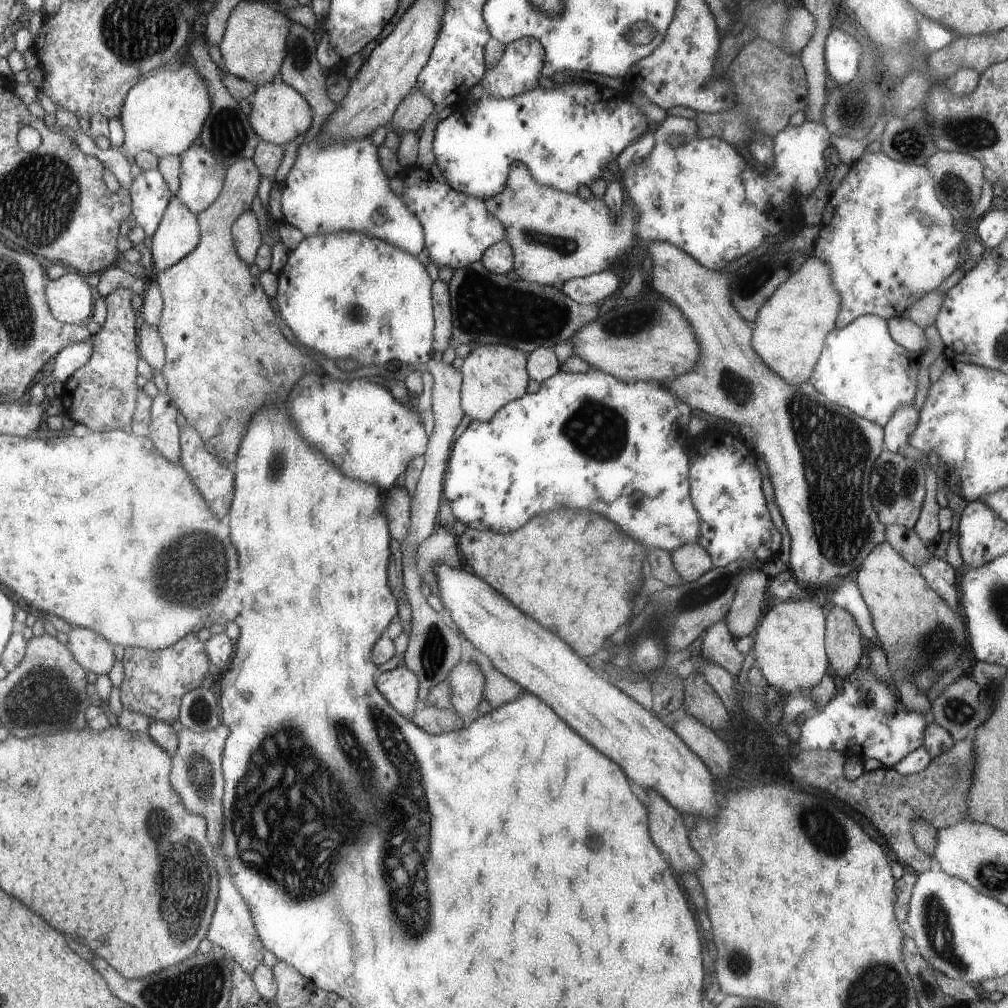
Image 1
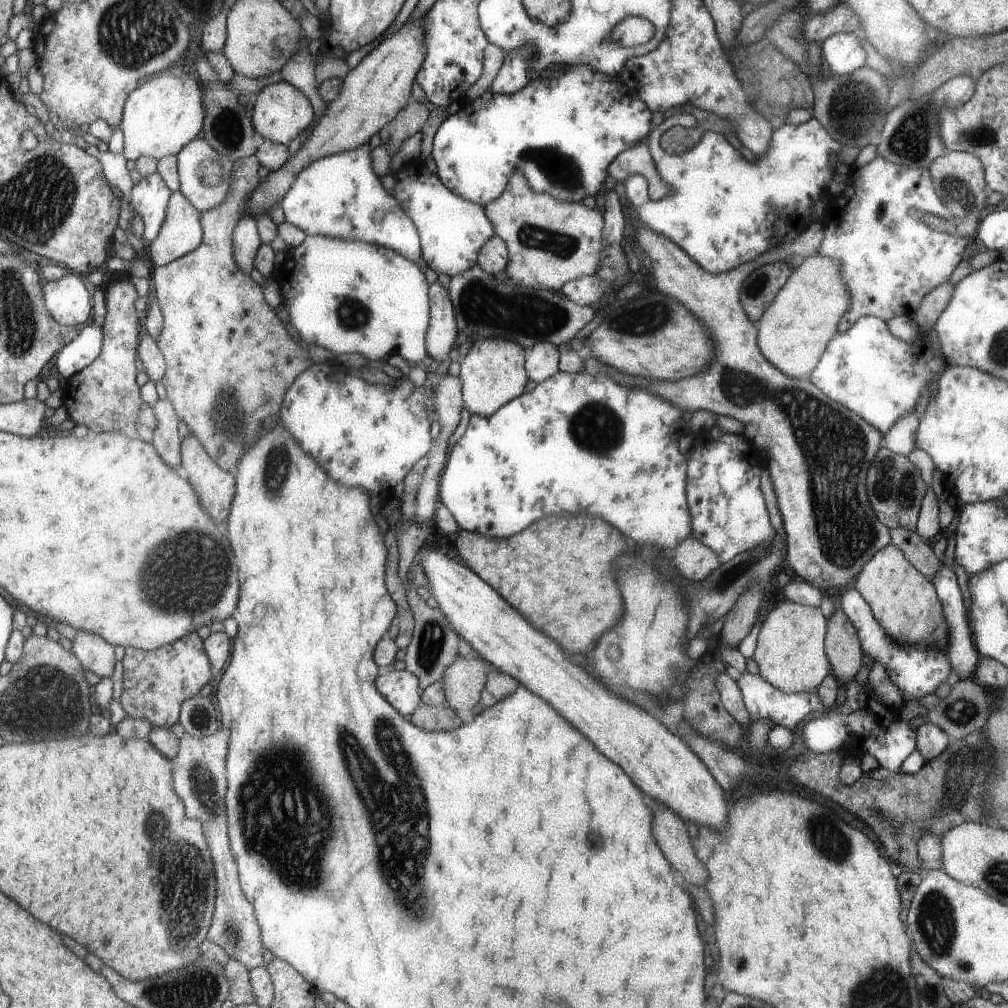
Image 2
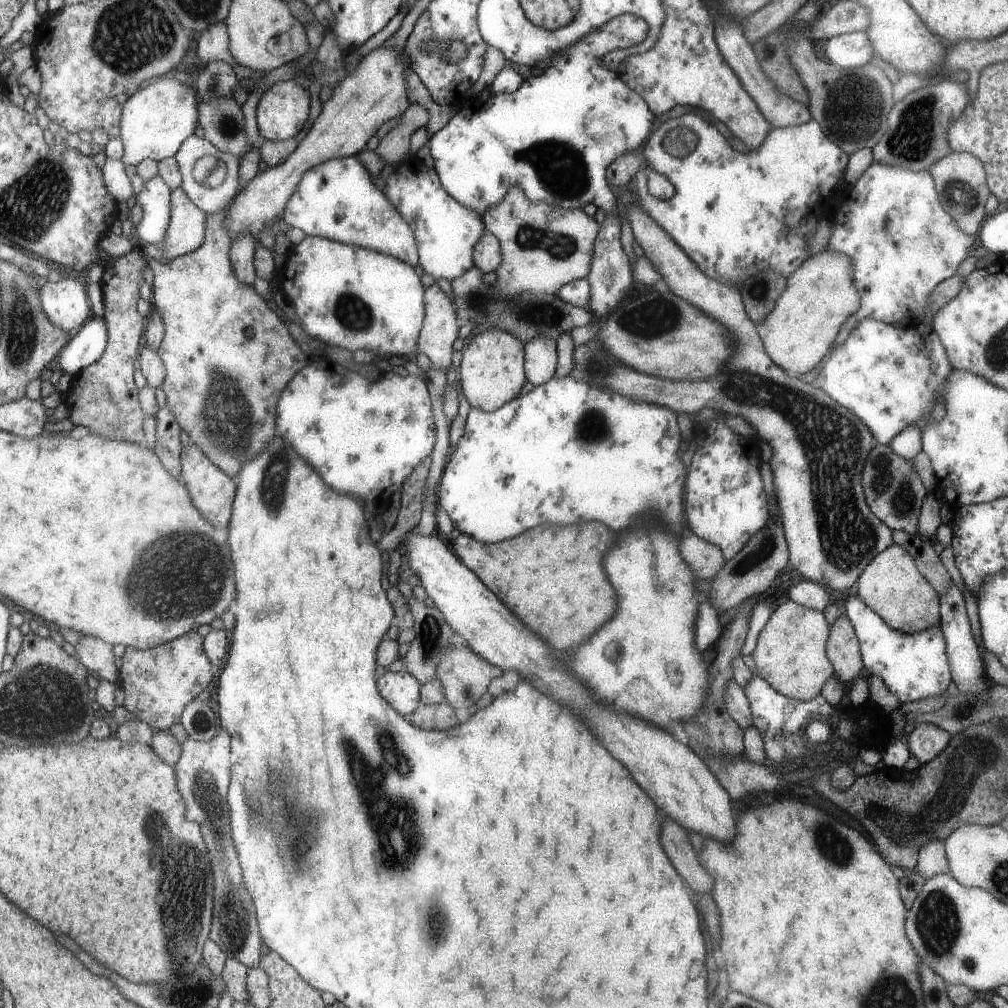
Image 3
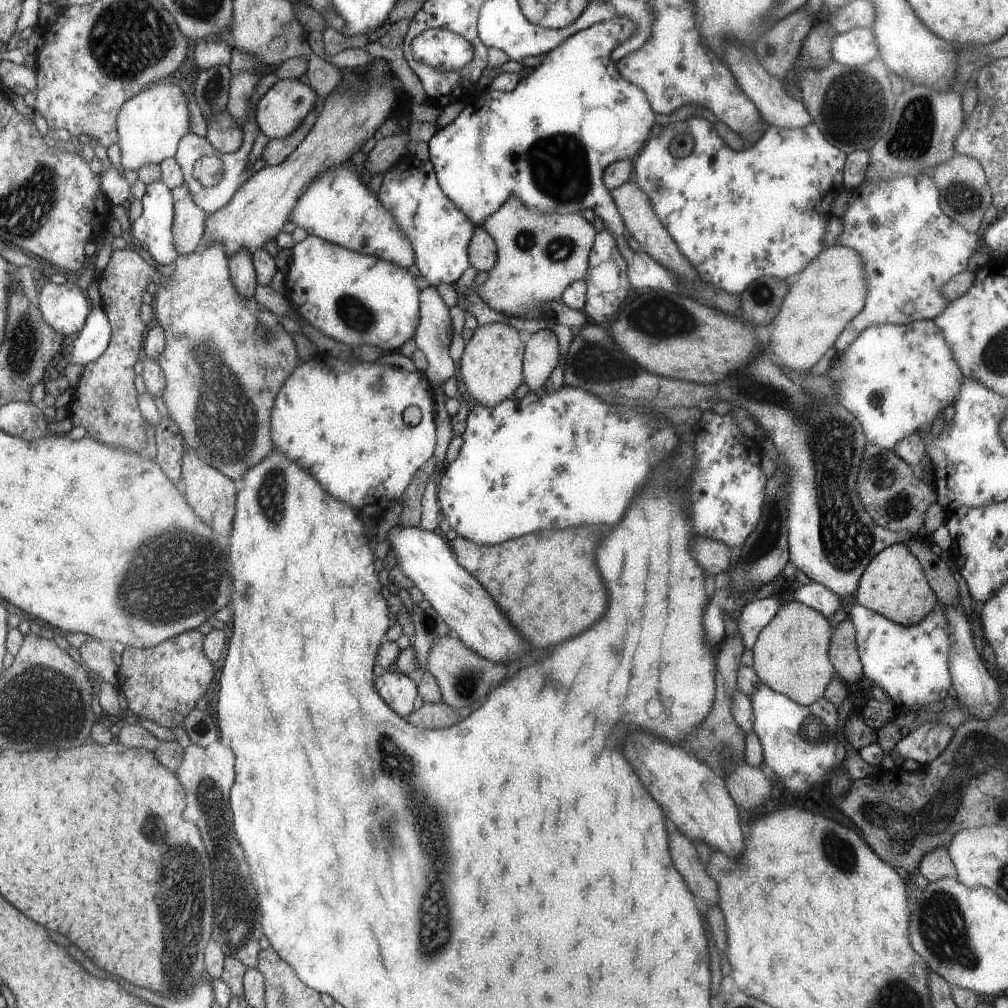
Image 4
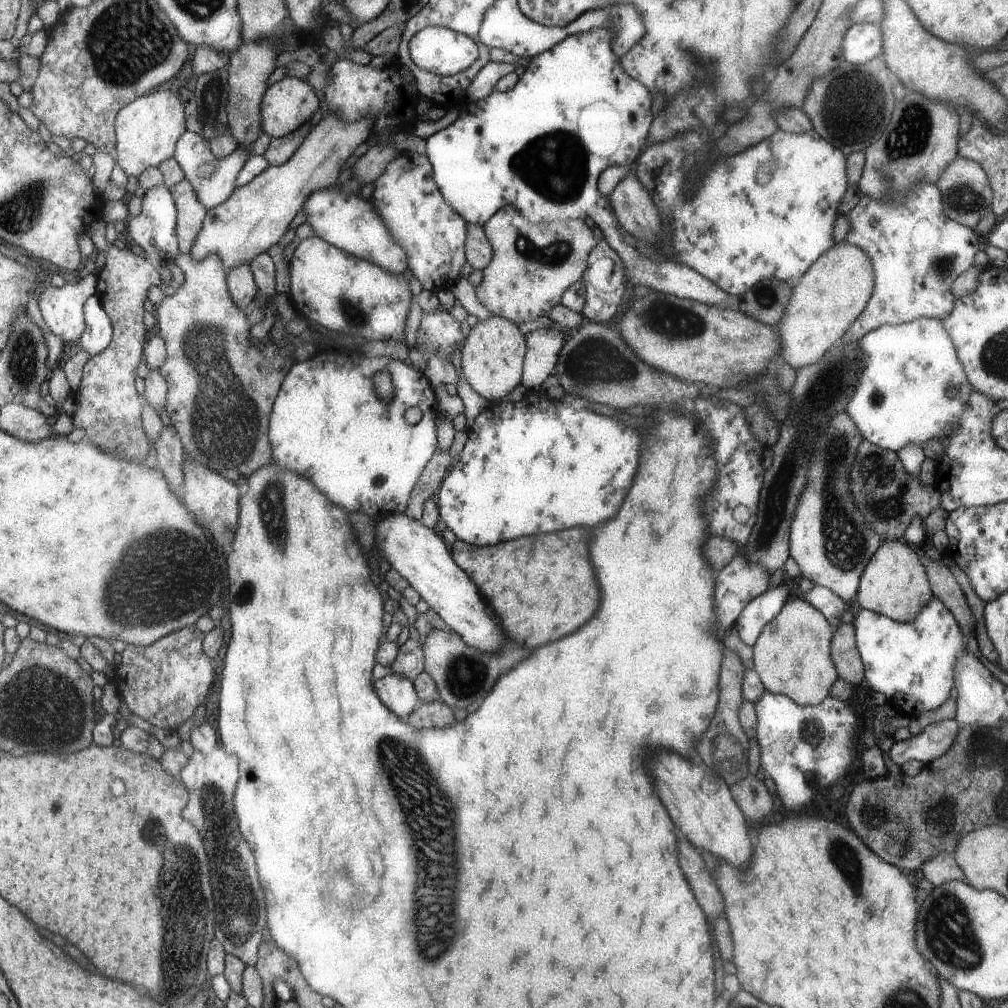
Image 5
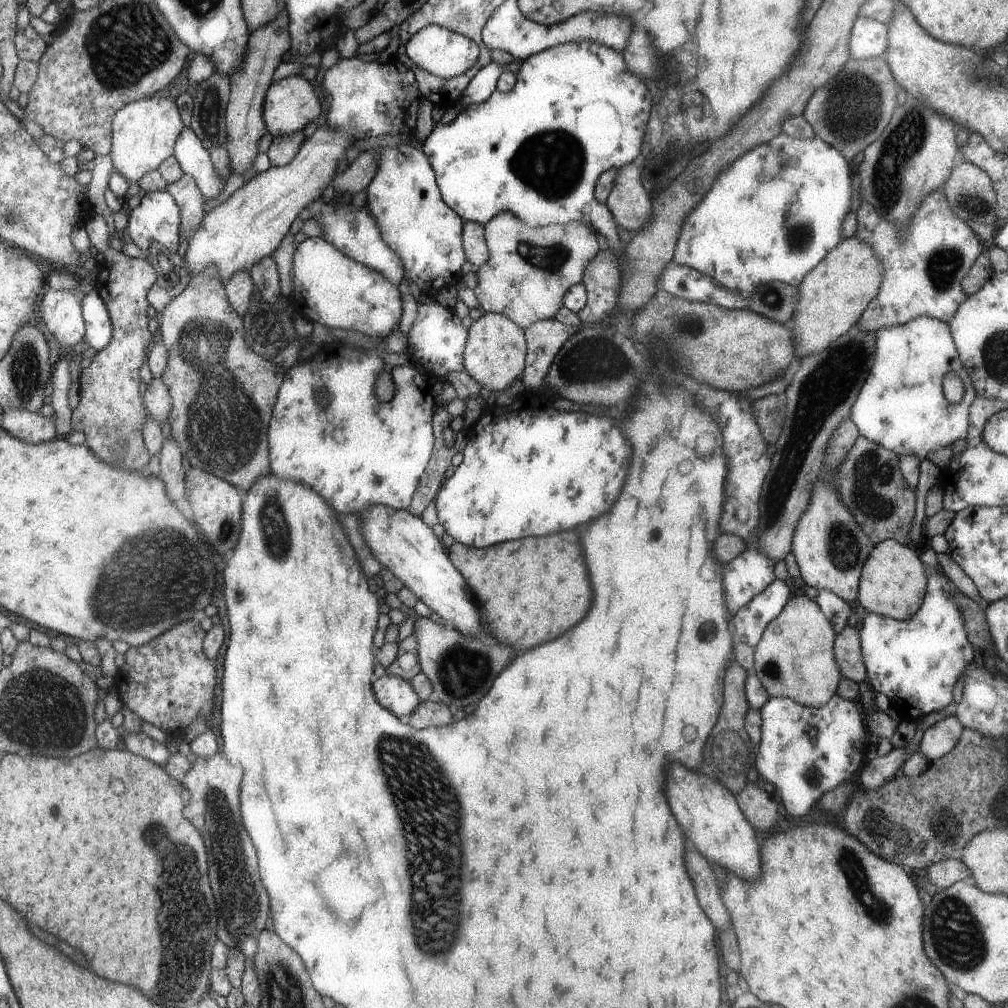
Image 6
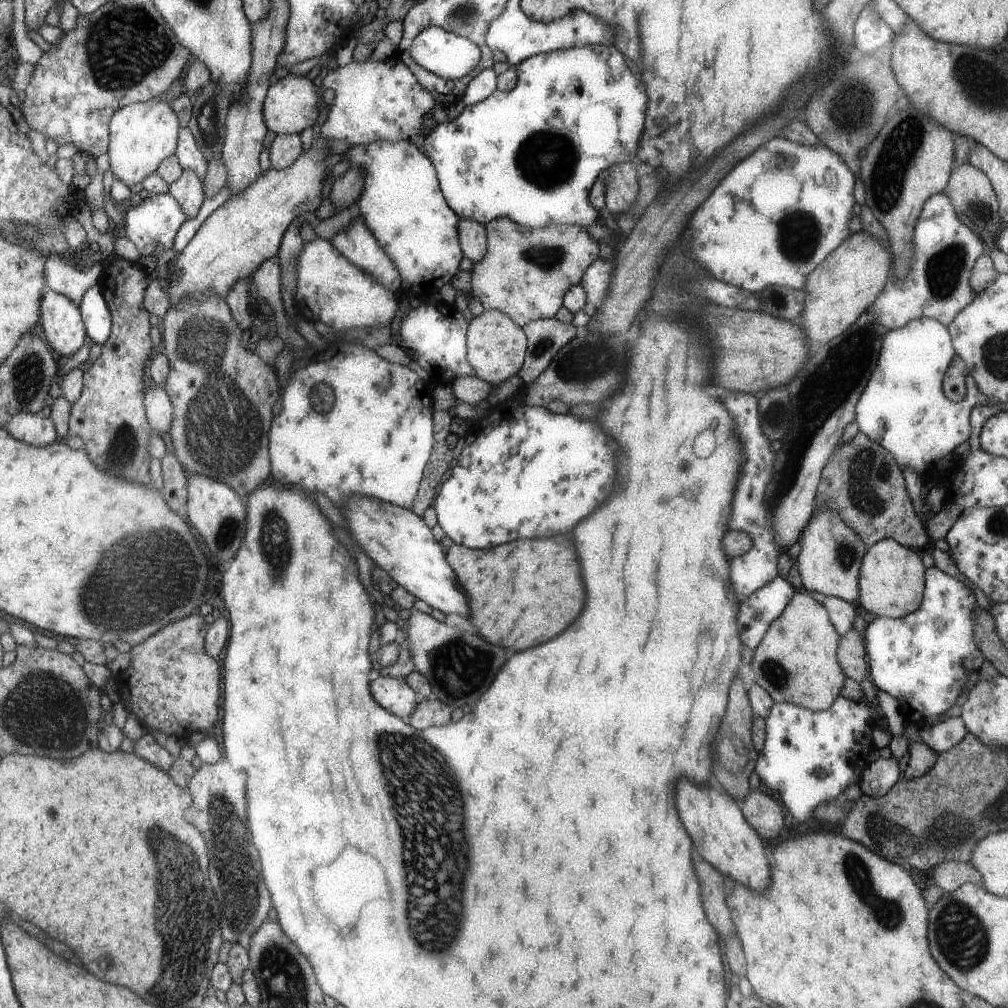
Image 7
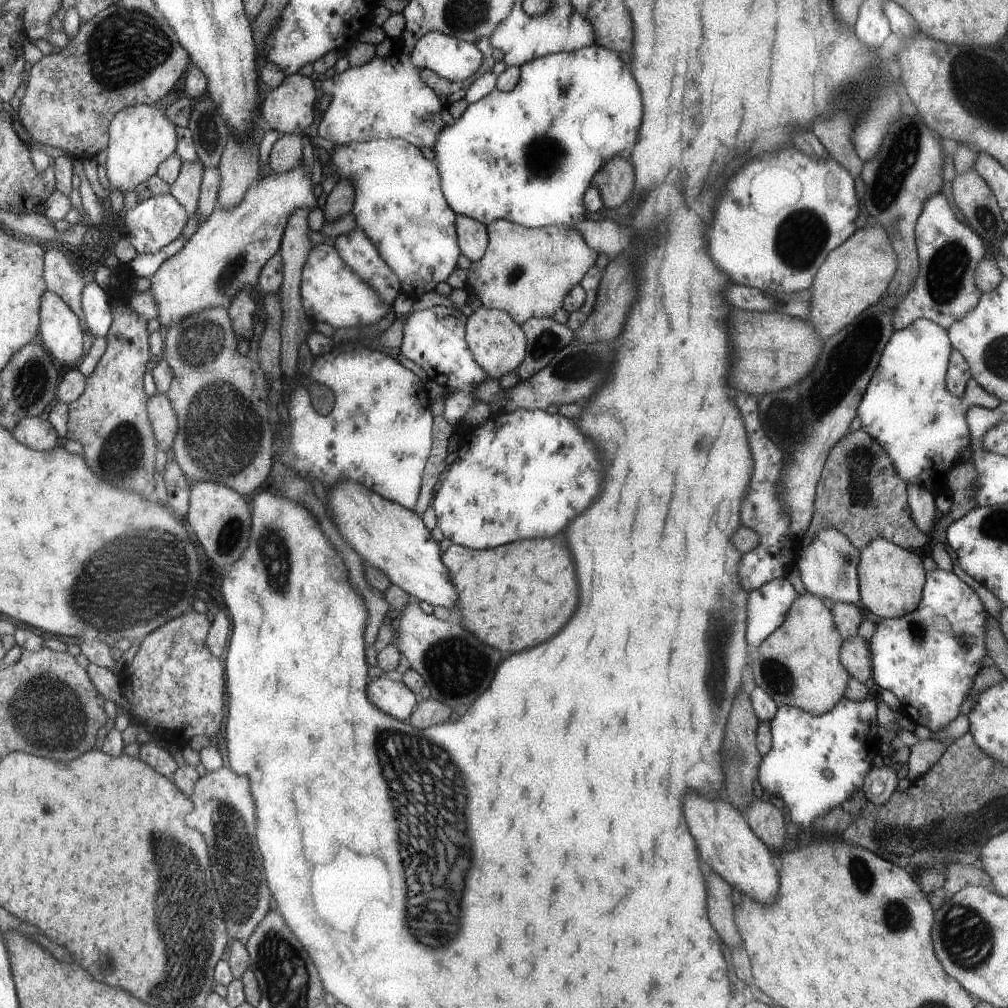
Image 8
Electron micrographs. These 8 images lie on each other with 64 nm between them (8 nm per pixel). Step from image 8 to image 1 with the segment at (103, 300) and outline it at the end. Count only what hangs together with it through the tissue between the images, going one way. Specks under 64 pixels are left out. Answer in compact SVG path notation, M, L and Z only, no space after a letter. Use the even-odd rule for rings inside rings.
M93 334L85 342L77 342L77 344L67 346L55 357L52 374L59 387L91 360L91 356L95 352L95 336L97 334Z

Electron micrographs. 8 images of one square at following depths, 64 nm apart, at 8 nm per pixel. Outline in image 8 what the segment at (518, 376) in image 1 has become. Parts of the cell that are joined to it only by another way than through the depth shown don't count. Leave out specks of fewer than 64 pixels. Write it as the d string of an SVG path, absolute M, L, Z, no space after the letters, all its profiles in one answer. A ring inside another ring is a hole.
M480 306L467 317L466 320L466 342L469 344L470 352L475 362L490 375L493 380L498 380L510 371L514 371L522 364L526 356L526 333L522 327L511 318L504 310Z

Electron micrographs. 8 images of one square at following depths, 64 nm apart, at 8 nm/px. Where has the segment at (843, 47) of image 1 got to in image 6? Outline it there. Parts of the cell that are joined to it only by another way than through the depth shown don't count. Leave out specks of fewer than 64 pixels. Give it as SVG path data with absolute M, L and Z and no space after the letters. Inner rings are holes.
M858 16L850 32L850 58L867 60L881 56L886 51L888 36L886 24Z

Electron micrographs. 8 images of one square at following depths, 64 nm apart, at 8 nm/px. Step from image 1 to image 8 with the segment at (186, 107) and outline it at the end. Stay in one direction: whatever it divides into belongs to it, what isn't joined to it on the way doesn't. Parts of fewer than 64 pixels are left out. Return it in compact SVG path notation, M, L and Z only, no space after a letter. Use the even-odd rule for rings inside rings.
M144 104L128 106L111 122L110 145L107 148L108 160L105 167L110 189L115 188L126 194L137 184L153 177L155 168L176 149L175 142L178 142L178 138L175 138L175 126L165 118L163 109Z

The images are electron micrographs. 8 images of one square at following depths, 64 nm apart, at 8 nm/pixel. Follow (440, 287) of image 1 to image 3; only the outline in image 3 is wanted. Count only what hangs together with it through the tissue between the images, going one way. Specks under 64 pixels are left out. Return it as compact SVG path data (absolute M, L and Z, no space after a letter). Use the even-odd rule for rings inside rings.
M433 283L425 292L426 314L422 330L418 336L418 352L423 352L431 362L431 368L440 370L444 374L451 368L451 344L457 337L458 326L454 304L445 296L445 293Z

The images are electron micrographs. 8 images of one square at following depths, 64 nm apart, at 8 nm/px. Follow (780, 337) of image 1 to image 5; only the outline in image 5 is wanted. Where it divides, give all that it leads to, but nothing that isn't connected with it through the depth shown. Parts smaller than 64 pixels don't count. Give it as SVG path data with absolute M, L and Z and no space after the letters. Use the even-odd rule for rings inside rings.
M844 240L835 243L792 284L789 304L776 324L782 335L781 361L795 370L818 361L863 312L873 293L874 268L870 256Z

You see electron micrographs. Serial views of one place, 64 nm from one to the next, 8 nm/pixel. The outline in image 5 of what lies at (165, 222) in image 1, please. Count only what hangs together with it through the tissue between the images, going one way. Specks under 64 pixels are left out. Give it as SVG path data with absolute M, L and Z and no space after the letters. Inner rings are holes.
M185 177L177 184L169 186L167 190L170 190L173 195L178 212L178 251L181 254L187 254L189 253L189 248L193 246L197 234L199 234L199 228L201 228L206 208L199 204L190 182L187 182Z

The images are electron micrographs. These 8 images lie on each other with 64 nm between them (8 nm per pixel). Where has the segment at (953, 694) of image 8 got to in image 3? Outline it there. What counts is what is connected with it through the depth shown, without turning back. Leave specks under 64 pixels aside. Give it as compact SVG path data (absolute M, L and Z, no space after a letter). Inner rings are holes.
M853 593L845 600L845 616L853 624L859 646L862 647L863 666L866 677L877 676L889 692L899 700L900 705L929 696L941 700L945 686L949 684L950 665L946 657L946 638L943 635L940 624L931 626L927 630L921 630L921 632L915 632L915 634L903 634L902 631L891 627L889 623L883 622L883 619L878 614L875 614L871 607L868 607L862 599L857 598Z

